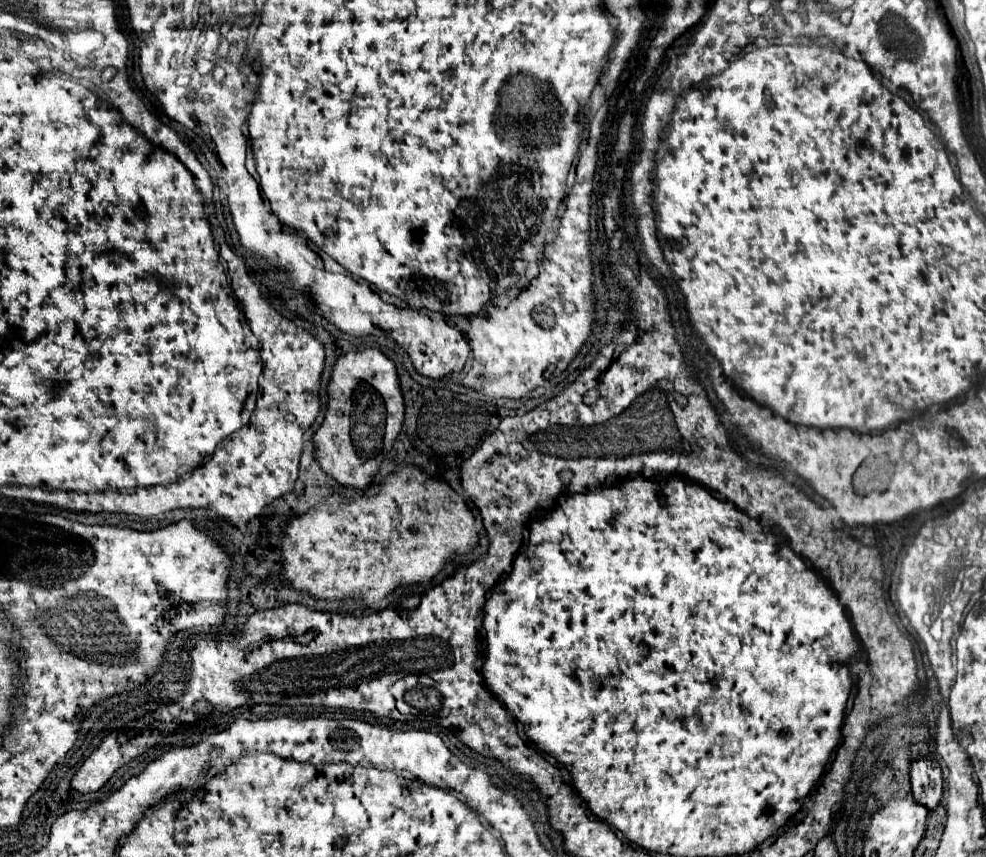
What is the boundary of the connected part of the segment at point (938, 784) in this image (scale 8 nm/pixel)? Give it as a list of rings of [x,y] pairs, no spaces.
[[[919,759],[911,763],[911,785],[913,799],[927,807],[929,811],[937,809],[943,797],[943,775],[937,761]]]

